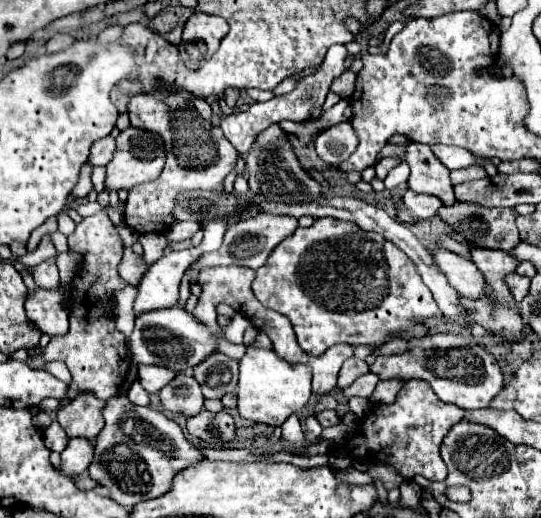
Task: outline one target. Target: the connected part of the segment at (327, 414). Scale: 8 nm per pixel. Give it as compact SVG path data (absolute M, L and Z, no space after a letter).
M325 410L325 412L317 414L317 420L319 420L319 424L321 424L323 428L329 428L329 426L335 426L335 424L341 422L341 418L337 416L335 410Z

